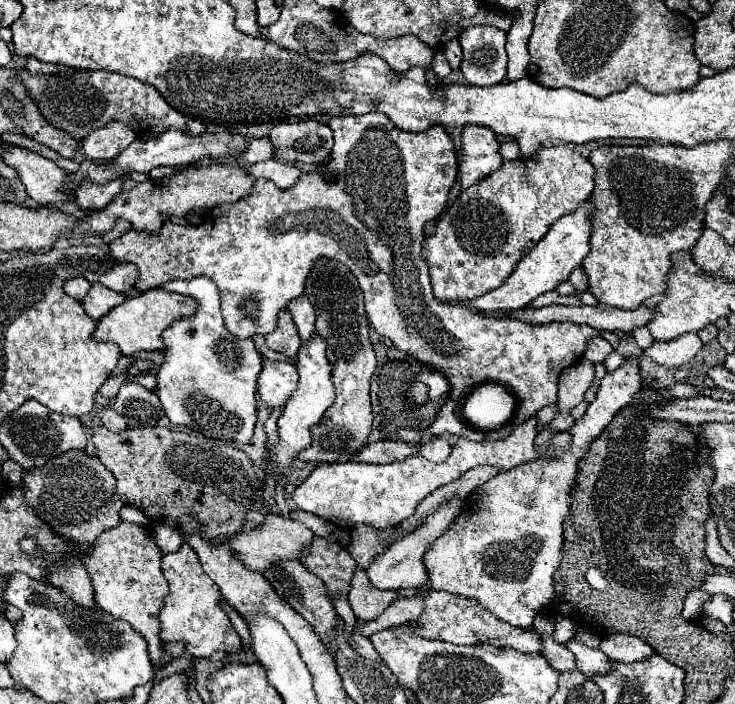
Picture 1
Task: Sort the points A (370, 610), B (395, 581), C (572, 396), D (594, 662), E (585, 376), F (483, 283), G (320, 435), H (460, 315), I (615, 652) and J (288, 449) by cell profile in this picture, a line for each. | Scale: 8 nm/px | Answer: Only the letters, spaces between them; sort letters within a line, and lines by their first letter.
A
B
C E
D
F
G
H
I
J

